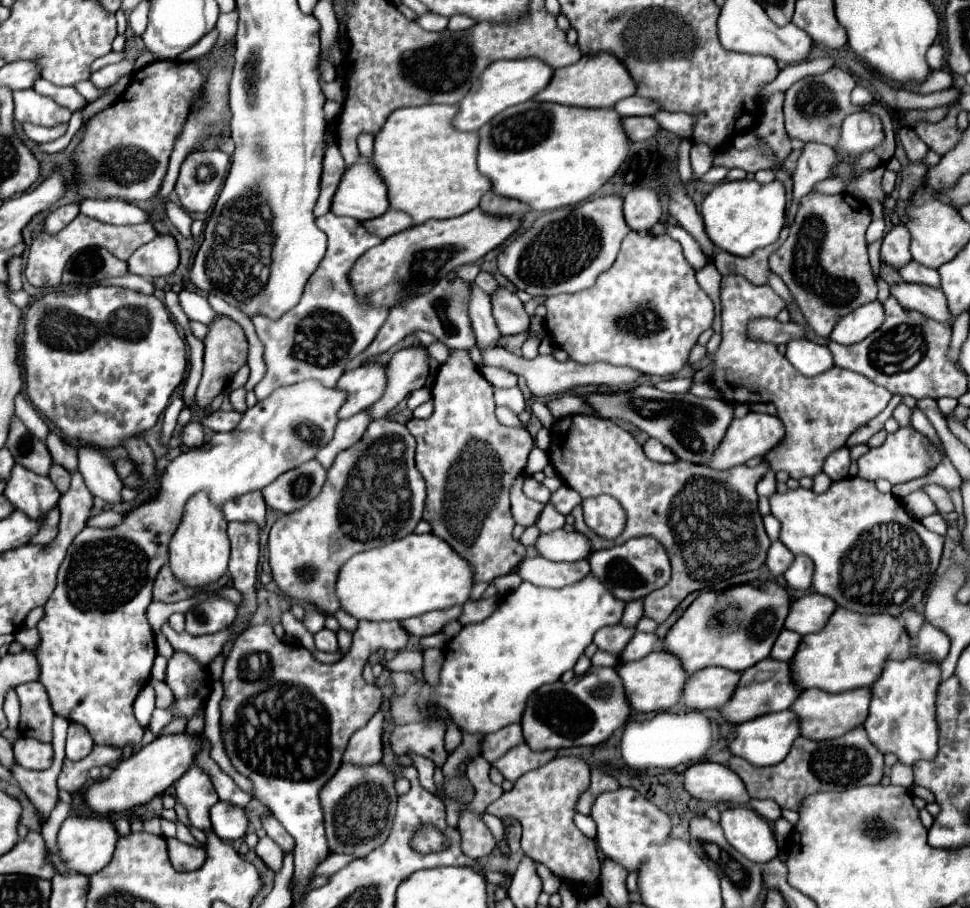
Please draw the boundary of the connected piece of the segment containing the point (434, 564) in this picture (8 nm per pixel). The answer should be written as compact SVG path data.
M409 534L385 546L365 550L349 558L337 576L337 596L341 610L357 620L407 620L431 610L465 604L473 588L467 560L455 556L451 546L433 534Z

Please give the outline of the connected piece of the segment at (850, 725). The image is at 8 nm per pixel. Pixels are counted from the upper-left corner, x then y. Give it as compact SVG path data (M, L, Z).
M809 688L803 692L803 696L799 696L799 700L795 702L795 714L799 714L799 718L803 720L803 734L811 740L829 740L829 738L839 738L847 732L851 732L853 728L861 726L867 720L869 714L869 702L871 702L871 690L869 688L855 688L849 692L839 692L839 694L831 694L831 692L823 692L819 688Z

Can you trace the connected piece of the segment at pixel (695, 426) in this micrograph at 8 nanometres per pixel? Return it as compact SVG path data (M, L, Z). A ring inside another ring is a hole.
M639 384L629 392L613 392L613 394L589 394L585 396L587 404L593 408L595 416L603 420L625 420L647 432L651 438L667 444L681 460L701 464L711 456L719 438L725 436L731 420L733 406L723 400L713 398L697 398L693 394L667 394L649 384Z

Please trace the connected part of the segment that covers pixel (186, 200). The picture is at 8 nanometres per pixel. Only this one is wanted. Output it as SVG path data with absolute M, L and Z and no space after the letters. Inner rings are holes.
M193 152L185 158L181 174L175 186L175 192L181 200L181 206L189 212L209 212L229 170L229 156L225 152Z

